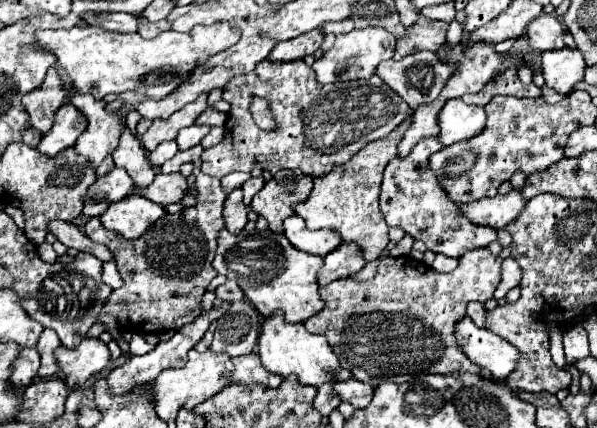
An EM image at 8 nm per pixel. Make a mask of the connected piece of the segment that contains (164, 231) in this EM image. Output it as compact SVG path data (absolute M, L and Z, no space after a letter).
M198 202L190 208L184 208L176 214L164 214L156 224L152 224L140 238L126 240L120 238L116 232L110 232L102 226L100 218L90 218L84 226L84 232L90 240L100 242L108 246L114 254L118 272L124 280L122 288L112 290L108 300L104 302L100 316L110 314L116 318L116 324L122 332L140 332L140 334L160 334L164 330L180 330L184 324L194 322L200 314L200 300L206 292L210 280L216 276L216 270L212 268L212 258L216 254L218 246L218 234L222 228L226 228L224 222L224 202Z

